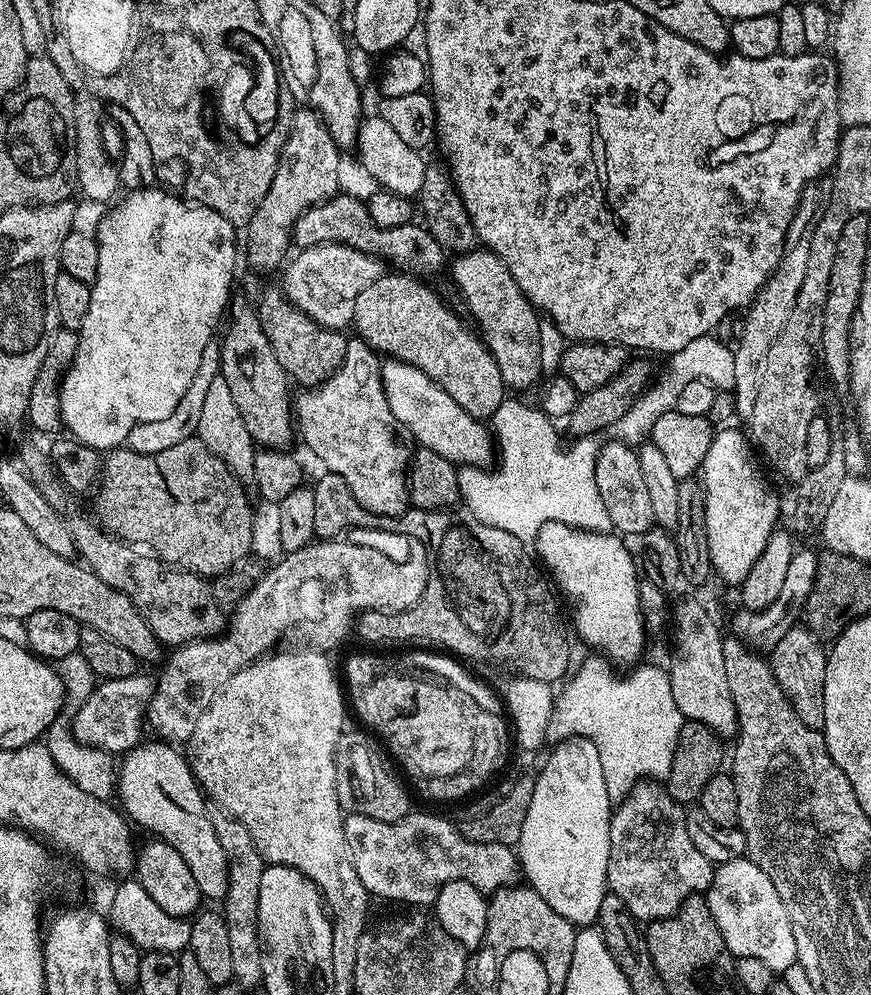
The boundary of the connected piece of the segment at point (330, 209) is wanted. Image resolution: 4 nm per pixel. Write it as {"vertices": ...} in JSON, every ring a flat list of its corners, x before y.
{"vertices":[[337,194,321,204,302,213,296,219,292,230,292,240,300,248,309,248,315,244,345,244,354,250,362,250,362,254,370,254,387,262,397,264,397,269,408,274,422,274,424,270,434,270,444,264,445,248,438,244,428,233,423,223,413,222,402,226,383,228,370,218,367,203,356,196]]}

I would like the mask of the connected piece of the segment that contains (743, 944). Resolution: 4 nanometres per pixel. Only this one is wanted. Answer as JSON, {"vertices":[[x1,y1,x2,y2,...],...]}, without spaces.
{"vertices":[[751,858,731,860,719,865,713,871,706,903,733,957,758,958,777,974,783,974,788,967,797,963,790,914,782,898,778,898,774,882,766,878,764,871]]}

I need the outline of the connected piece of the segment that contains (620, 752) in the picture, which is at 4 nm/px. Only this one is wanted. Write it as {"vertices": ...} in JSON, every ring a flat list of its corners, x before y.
{"vertices":[[588,655,592,656,577,668,575,665,563,685,565,688,559,689,547,735,556,742,574,736,594,742,602,762,606,794,613,802,619,802,641,780,667,781,670,766,674,766,678,734,686,718,678,710,678,702,674,702,674,690,670,690,670,678,663,667,636,666,629,676,619,676,619,671,603,655]]}

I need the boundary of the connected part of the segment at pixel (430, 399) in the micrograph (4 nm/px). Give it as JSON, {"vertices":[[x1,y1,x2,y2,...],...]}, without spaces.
{"vertices":[[388,358,380,365,380,381,390,414,394,414,396,423,411,439,413,436,417,440,415,443,419,447,434,450,434,454,442,454,442,458,457,466,483,468,491,456,493,459,493,433,481,421,466,414,466,410,462,410,462,406,458,406,458,402,454,402,442,386,422,374,422,370,401,360]]}

